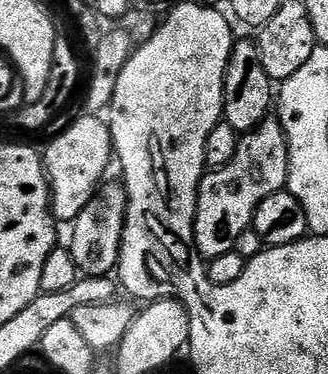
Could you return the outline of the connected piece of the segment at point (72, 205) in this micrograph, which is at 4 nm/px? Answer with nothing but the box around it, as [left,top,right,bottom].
[42,115,114,223]

